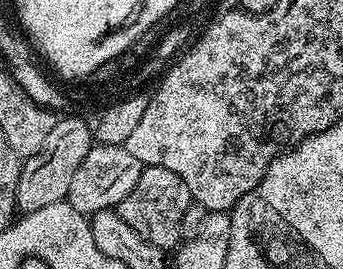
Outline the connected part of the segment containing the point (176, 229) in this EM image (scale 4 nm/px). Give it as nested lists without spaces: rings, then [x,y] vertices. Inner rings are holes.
[[[144,166],[141,180],[137,180],[133,192],[121,200],[117,213],[121,220],[125,220],[125,224],[129,224],[129,228],[133,228],[133,232],[137,232],[137,236],[141,236],[141,240],[149,240],[149,244],[157,244],[157,248],[171,252],[184,241],[181,220],[185,220],[185,211],[192,200],[181,176],[169,172],[169,168]]]

